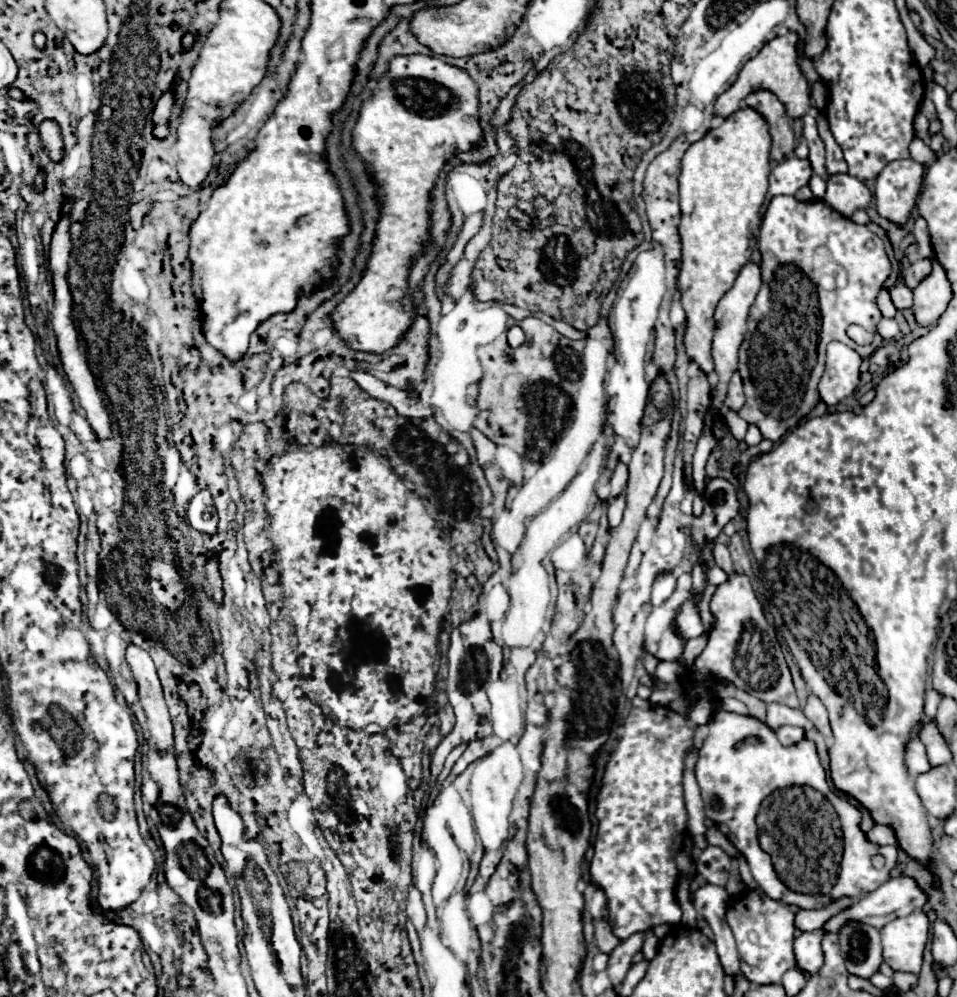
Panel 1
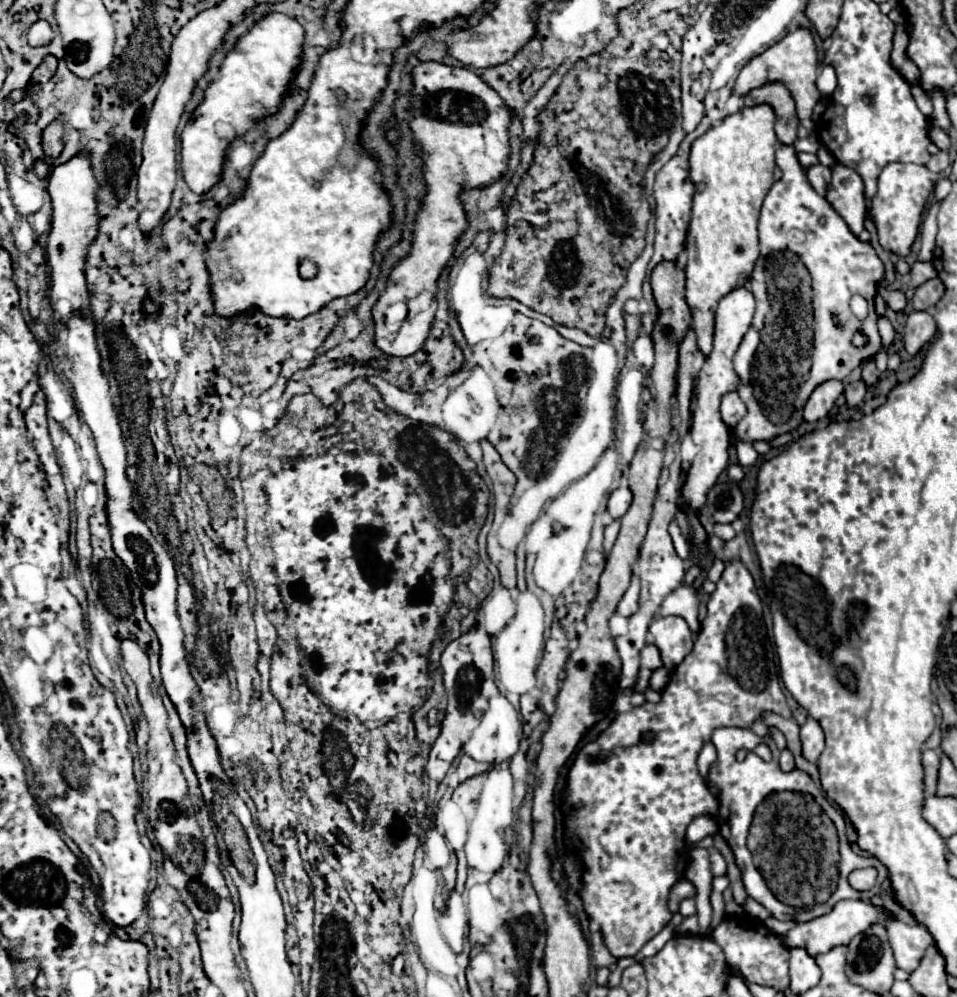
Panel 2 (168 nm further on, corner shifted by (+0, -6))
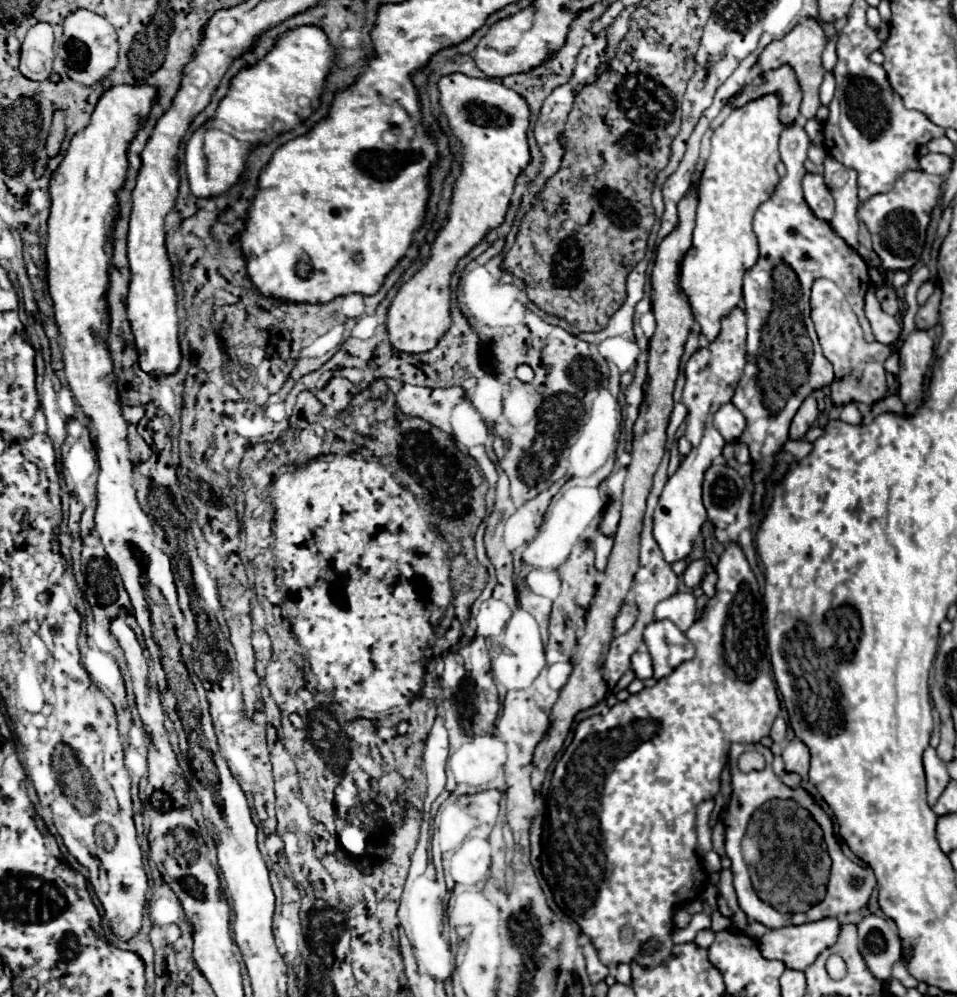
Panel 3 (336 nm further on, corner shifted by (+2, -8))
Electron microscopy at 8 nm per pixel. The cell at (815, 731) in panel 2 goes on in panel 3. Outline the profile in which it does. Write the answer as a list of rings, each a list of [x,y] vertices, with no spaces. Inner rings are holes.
[[[790,740],[786,746],[784,746],[784,752],[782,752],[782,758],[784,758],[784,766],[788,772],[796,772],[800,774],[802,778],[808,776],[808,768],[810,768],[810,752],[808,752],[808,746],[806,744],[800,744],[800,740]]]

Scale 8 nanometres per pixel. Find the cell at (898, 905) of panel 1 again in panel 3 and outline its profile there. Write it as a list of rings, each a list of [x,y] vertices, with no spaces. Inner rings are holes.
[[[824,918],[816,922],[806,922],[800,926],[784,926],[778,930],[766,930],[766,934],[758,940],[758,946],[762,950],[762,956],[782,960],[788,968],[806,970],[818,958],[818,954],[824,952],[824,948],[830,948],[832,944],[836,944],[838,934],[840,934],[840,920]]]

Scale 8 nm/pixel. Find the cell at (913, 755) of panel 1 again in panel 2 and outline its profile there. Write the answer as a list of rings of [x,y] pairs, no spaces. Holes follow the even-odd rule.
[[[924,750],[922,752],[922,764],[924,764],[924,784],[926,784],[926,796],[936,794],[936,782],[938,782],[938,768],[940,768],[940,754],[938,750]]]

